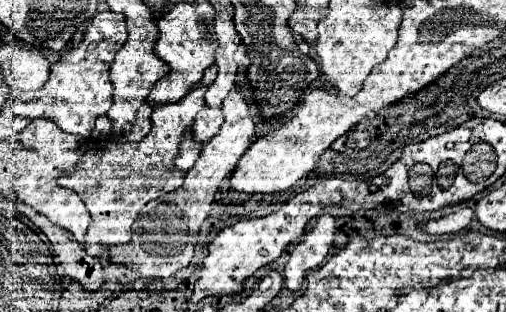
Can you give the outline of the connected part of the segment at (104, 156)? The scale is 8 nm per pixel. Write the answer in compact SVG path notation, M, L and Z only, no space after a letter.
M210 65L202 77L204 85L196 87L192 93L188 93L184 99L176 103L156 107L152 113L152 131L140 143L96 141L90 145L84 157L80 157L72 173L58 177L58 185L76 191L90 211L92 219L84 243L128 243L132 237L132 223L136 221L140 209L149 201L182 187L186 173L174 167L174 159L180 151L180 139L184 137L184 131L192 129L194 117L204 105L204 93L212 85L216 75L218 67Z

